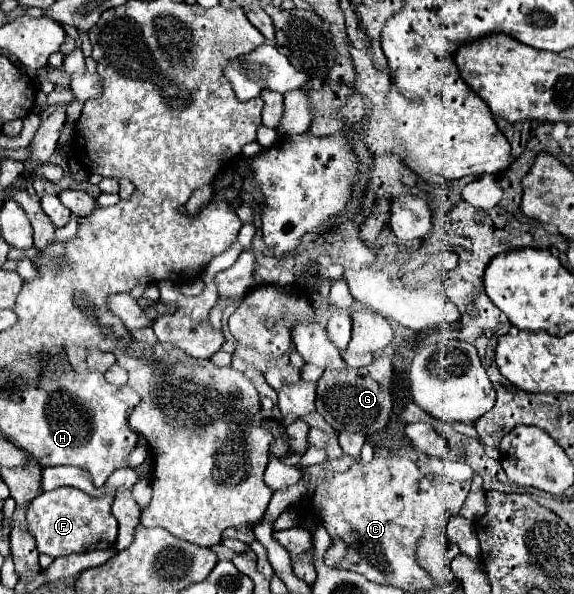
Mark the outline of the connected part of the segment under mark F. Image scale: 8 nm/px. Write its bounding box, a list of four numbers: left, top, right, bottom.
[28,488,118,558]

